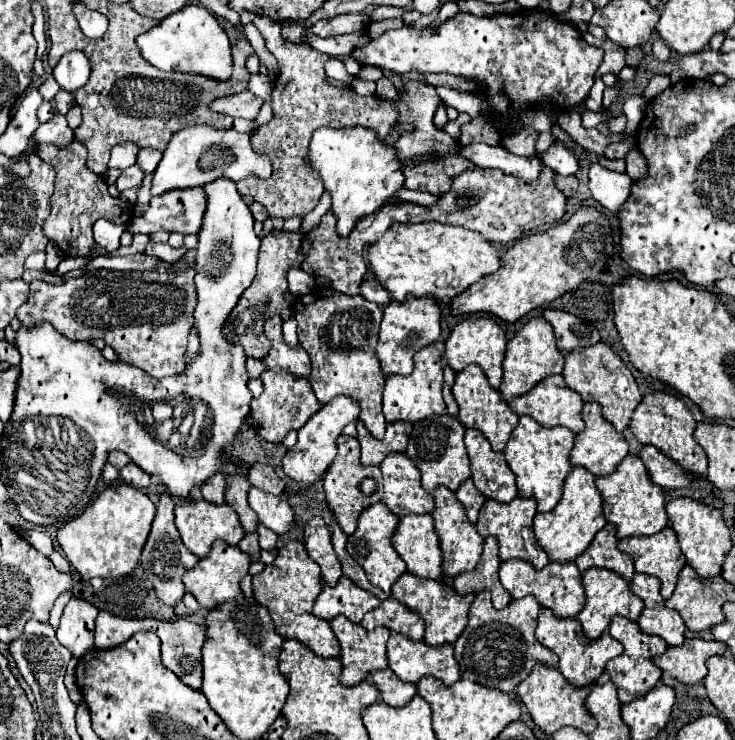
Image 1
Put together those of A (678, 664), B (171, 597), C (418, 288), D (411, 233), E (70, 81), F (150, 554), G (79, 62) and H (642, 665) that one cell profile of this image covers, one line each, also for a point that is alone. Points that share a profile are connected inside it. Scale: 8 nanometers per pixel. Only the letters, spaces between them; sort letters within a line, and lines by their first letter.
A
B F
C D
E G
H

